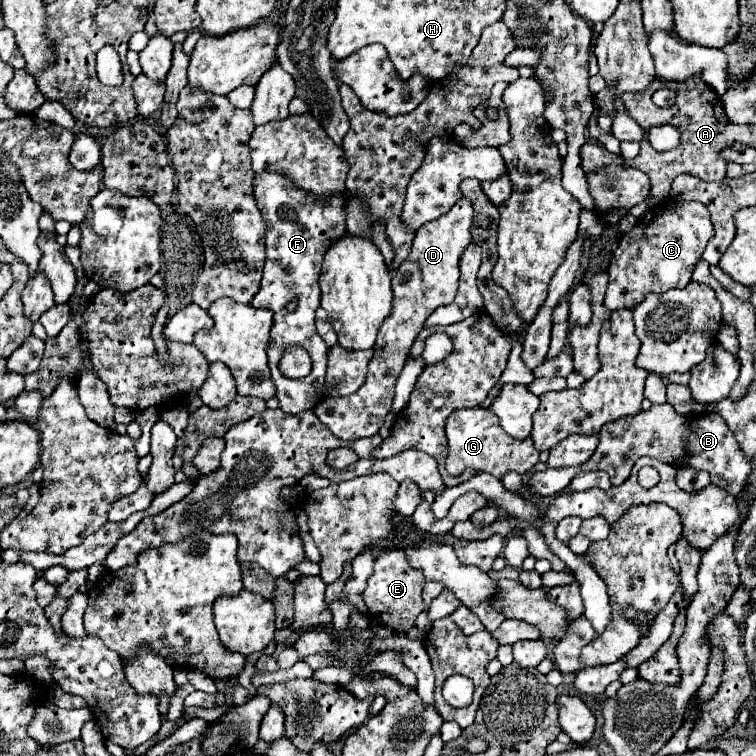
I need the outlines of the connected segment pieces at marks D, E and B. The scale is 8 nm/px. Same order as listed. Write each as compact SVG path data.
M460 199L444 217L438 217L436 221L422 225L414 237L410 255L400 263L392 277L392 311L384 319L376 347L374 347L374 359L368 365L368 377L366 383L352 395L346 397L346 403L338 403L338 397L328 397L320 401L314 407L316 417L340 439L354 441L362 437L372 437L380 431L380 425L384 423L384 417L392 409L394 393L392 385L396 383L396 377L400 375L400 369L404 367L404 361L408 359L410 347L418 333L424 327L424 321L442 305L448 305L456 297L458 289L458 261L462 251L470 245L470 227L472 227L472 205L468 201Z
M388 547L376 557L374 573L367 581L364 591L364 601L372 619L380 619L380 625L390 627L394 633L408 633L414 627L416 617L424 611L422 589L424 589L424 575L418 569L412 569L406 561L402 549Z
M664 403L652 405L648 411L640 411L634 417L616 419L604 425L604 429L600 431L600 443L596 447L596 453L584 465L538 471L530 477L530 491L536 497L550 497L564 491L576 473L598 469L606 471L610 475L610 483L616 487L630 477L634 463L644 455L674 467L680 467L680 459L690 455L690 467L696 471L706 471L712 479L712 485L722 487L732 497L740 495L744 481L752 469L752 465L748 465L748 459L740 453L740 447L732 437L732 431L728 429L728 425L724 425L724 419L718 413L704 413L700 417L680 415L672 409L672 405Z

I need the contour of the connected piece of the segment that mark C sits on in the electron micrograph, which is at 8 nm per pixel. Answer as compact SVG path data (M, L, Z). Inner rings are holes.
M666 201L656 209L649 209L638 219L636 227L622 237L620 247L612 253L604 305L610 311L634 309L648 293L662 295L668 289L684 289L712 237L714 229L710 213L698 201Z

